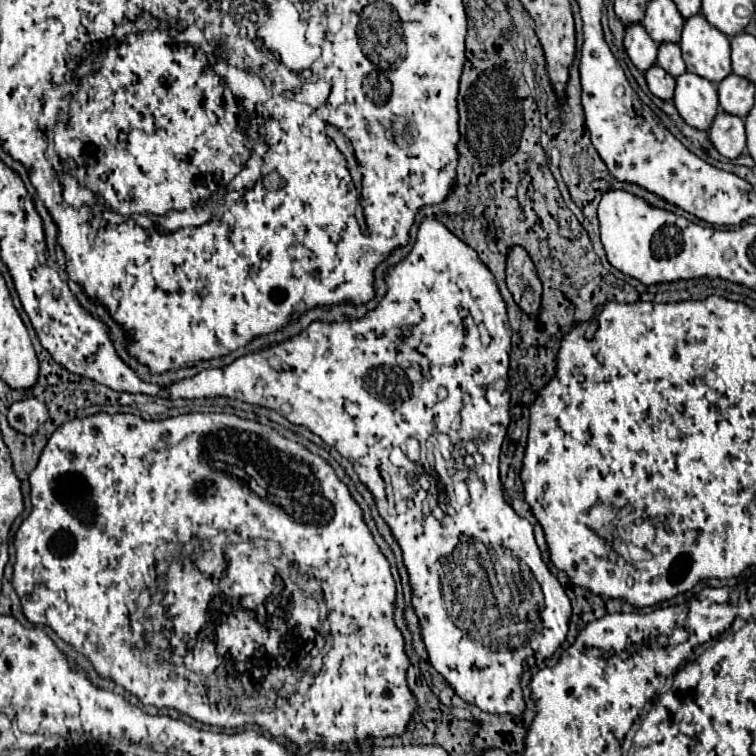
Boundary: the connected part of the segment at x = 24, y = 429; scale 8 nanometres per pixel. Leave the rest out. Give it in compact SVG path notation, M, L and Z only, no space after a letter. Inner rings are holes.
M36 398L14 402L8 410L8 422L20 434L34 434L48 420L48 408Z

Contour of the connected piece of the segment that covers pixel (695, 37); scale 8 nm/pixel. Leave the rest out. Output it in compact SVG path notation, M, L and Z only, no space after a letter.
M700 12L684 22L680 48L686 68L710 82L720 82L732 72L732 62L728 62L730 46L728 36L714 28Z

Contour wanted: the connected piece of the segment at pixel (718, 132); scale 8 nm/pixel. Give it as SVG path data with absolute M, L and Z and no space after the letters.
M720 112L716 114L710 130L710 140L716 150L726 158L736 158L746 148L746 134L744 134L744 120L740 116Z

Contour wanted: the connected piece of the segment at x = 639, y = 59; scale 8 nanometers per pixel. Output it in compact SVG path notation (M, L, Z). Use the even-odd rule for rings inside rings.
M640 22L626 26L624 48L640 72L646 72L650 66L656 64L658 44L648 36L646 28Z

